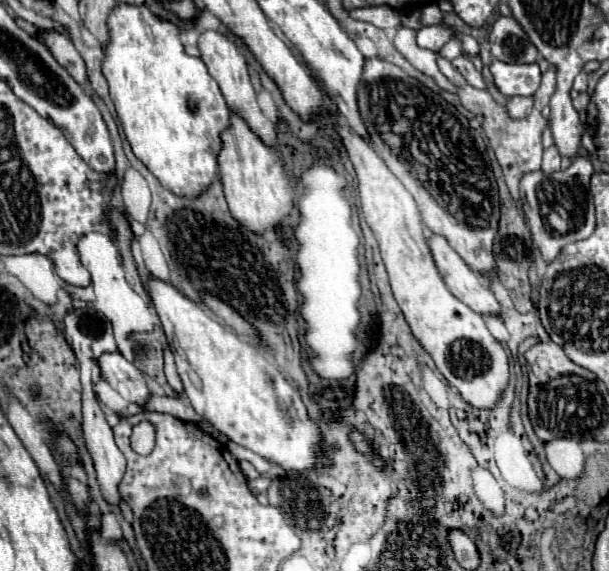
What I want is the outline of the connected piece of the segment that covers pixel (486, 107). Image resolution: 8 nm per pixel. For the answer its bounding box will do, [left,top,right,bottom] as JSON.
[437,57,555,203]

